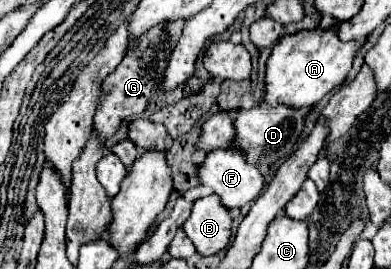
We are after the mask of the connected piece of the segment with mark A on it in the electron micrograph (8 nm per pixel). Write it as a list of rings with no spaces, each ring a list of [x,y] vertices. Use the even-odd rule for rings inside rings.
[[[336,25],[330,31],[310,29],[282,37],[266,61],[262,101],[268,105],[288,105],[294,109],[312,107],[334,87],[344,83],[358,47],[360,45],[354,41],[340,41],[336,35]]]

